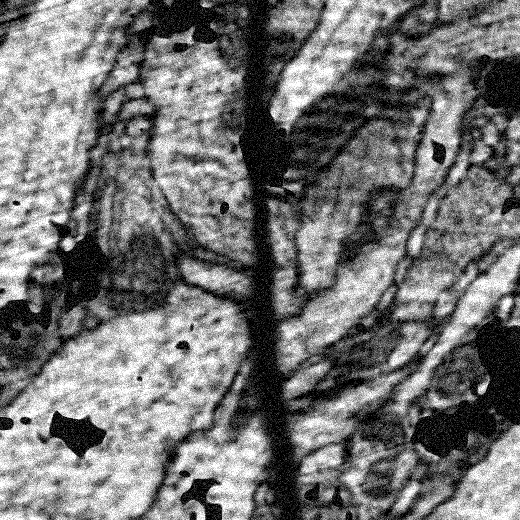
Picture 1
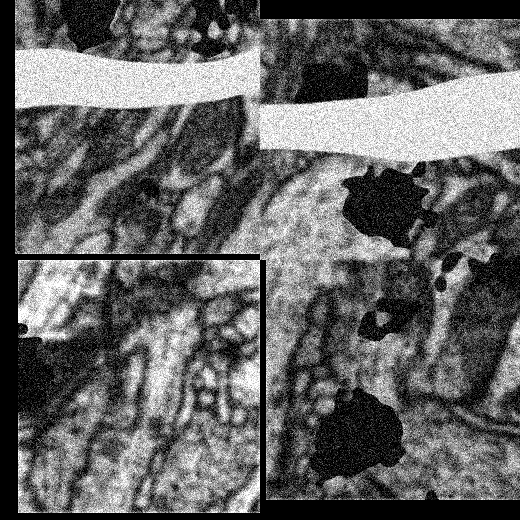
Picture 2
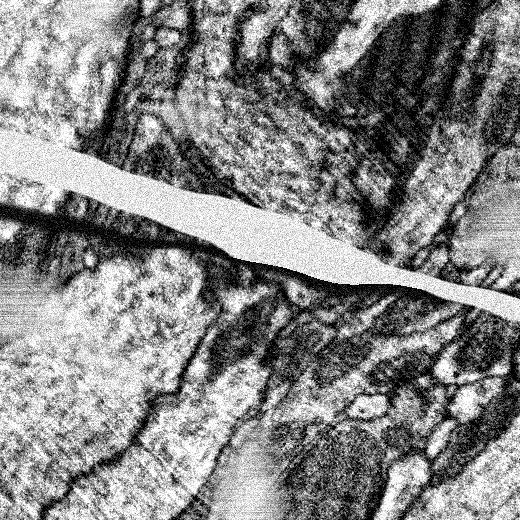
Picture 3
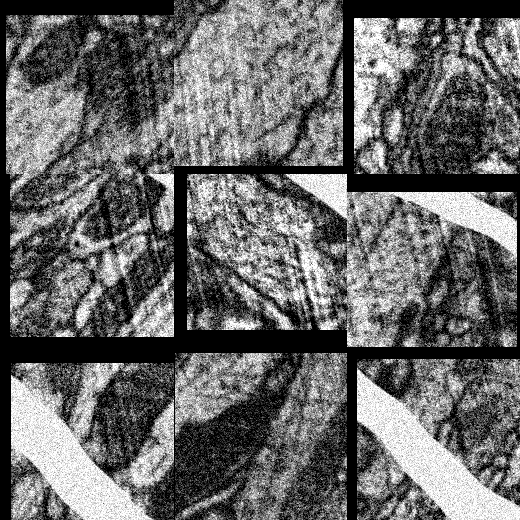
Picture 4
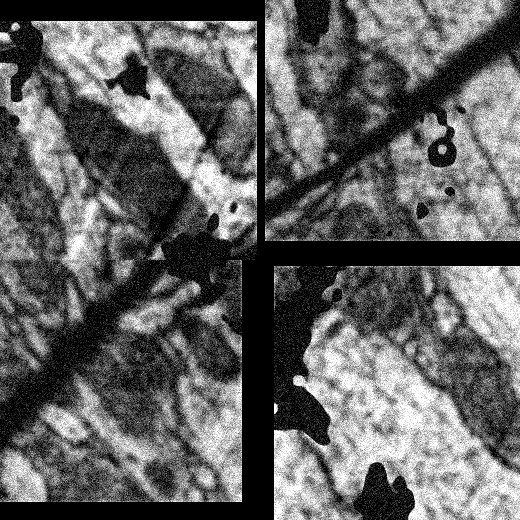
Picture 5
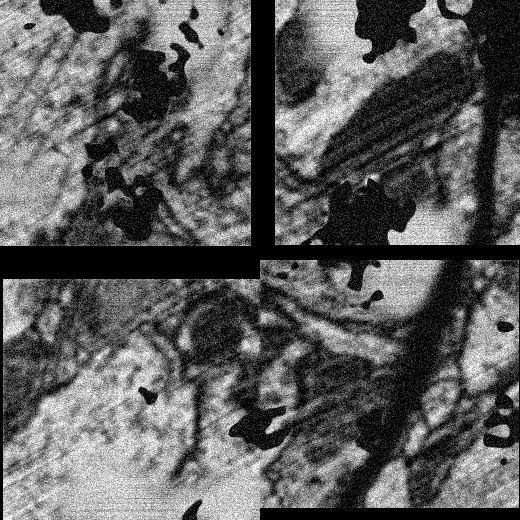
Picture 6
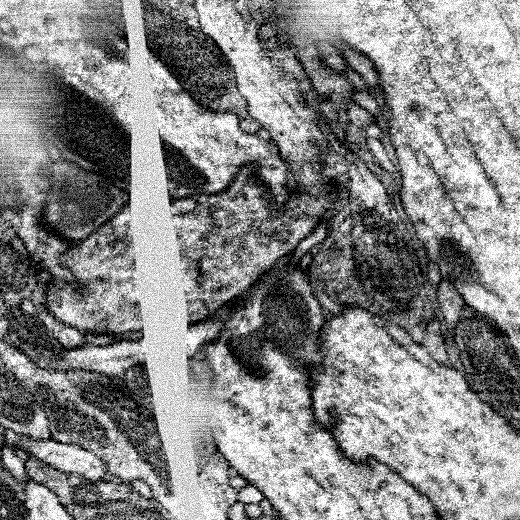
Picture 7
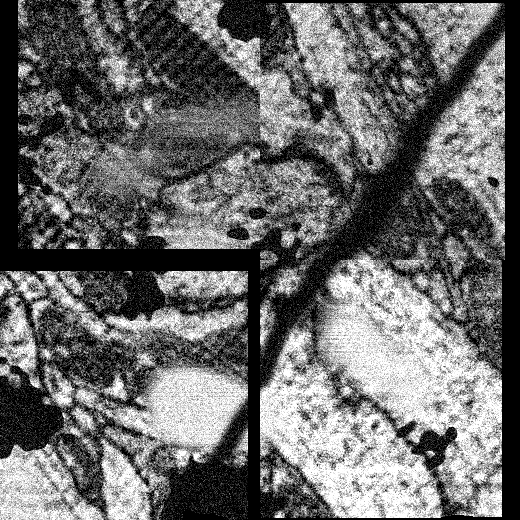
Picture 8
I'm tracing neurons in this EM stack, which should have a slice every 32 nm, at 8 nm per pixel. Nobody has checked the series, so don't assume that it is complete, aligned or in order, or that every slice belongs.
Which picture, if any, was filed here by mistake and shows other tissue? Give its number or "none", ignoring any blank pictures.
none

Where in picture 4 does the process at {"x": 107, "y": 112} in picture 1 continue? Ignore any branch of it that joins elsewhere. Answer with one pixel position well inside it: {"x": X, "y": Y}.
{"x": 440, "y": 289}

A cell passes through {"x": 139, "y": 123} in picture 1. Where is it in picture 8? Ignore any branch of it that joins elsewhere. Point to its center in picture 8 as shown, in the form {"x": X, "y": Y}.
{"x": 412, "y": 87}

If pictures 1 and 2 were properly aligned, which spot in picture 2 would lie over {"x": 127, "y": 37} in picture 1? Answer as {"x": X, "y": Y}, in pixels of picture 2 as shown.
{"x": 305, "y": 321}

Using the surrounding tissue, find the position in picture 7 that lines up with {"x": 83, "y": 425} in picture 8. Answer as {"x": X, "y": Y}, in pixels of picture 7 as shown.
{"x": 8, "y": 465}

